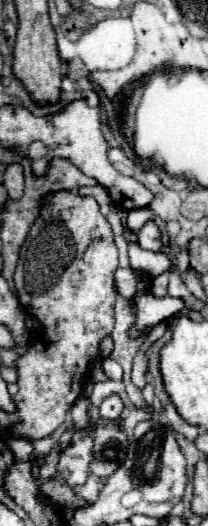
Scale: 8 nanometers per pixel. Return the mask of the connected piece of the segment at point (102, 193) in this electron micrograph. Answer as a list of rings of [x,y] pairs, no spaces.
[[[95,185],[95,187],[81,187],[81,189],[79,189],[79,195],[89,195],[89,197],[93,197],[97,203],[101,203],[101,205],[103,205],[103,203],[111,203],[107,189],[101,187],[101,185]]]

